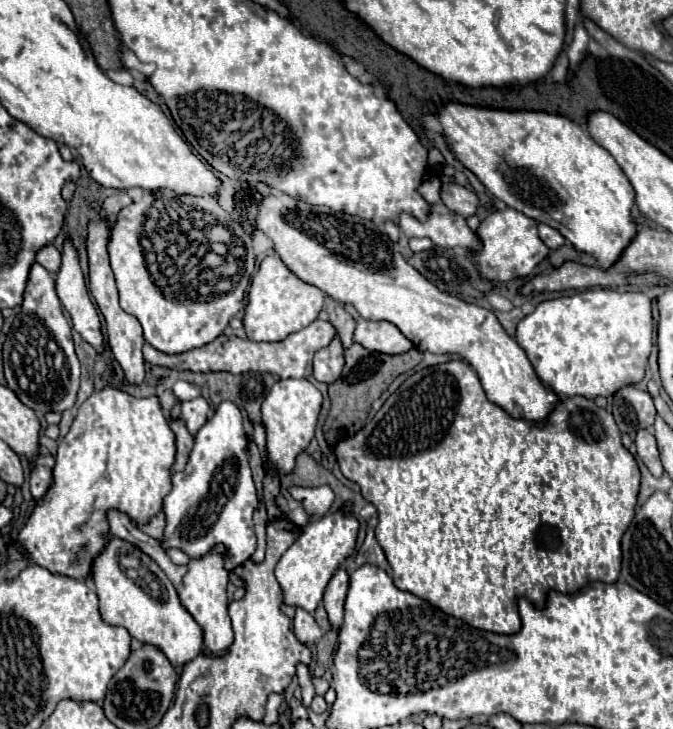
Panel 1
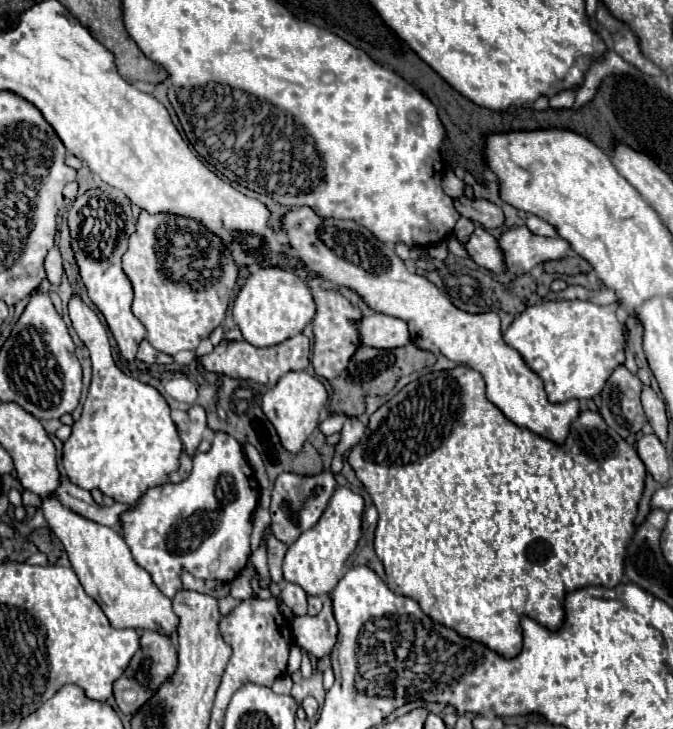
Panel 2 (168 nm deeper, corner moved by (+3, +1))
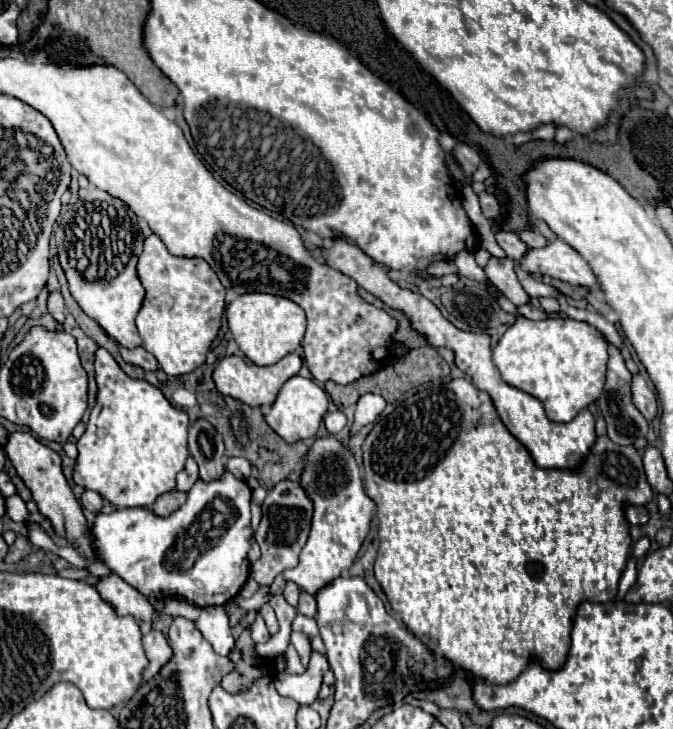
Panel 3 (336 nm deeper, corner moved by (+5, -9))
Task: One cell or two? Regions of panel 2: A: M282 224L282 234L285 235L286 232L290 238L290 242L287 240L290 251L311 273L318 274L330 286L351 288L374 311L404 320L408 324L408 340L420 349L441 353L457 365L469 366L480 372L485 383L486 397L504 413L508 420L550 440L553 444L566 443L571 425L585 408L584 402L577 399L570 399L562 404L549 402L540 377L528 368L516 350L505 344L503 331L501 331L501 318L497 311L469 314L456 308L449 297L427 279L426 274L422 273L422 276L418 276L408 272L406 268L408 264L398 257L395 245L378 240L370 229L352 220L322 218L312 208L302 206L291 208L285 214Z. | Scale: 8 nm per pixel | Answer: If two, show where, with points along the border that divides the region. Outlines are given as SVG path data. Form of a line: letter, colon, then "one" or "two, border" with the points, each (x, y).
A: one

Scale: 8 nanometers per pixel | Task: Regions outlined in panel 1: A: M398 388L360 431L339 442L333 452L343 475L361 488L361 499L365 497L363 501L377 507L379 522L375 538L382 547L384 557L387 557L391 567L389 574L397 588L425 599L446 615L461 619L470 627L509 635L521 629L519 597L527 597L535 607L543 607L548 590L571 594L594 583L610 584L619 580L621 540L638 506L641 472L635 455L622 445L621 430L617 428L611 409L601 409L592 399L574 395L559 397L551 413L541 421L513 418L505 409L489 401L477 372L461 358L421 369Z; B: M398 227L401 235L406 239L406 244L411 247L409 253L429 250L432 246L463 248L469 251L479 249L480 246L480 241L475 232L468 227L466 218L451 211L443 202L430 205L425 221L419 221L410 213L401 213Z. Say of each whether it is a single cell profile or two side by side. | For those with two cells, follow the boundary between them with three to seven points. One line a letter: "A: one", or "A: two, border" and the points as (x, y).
A: one
B: two, border (406, 239), (411, 237), (427, 237), (434, 245)

